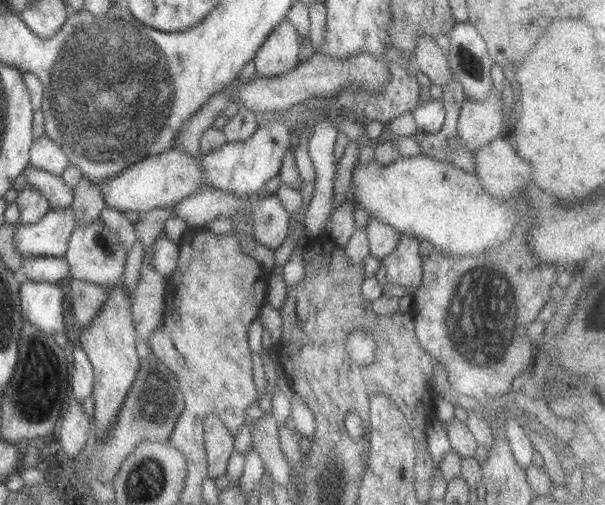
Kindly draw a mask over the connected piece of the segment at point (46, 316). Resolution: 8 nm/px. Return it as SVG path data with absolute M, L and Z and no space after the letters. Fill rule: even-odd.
M19 277L21 317L45 334L65 333L62 284L31 282Z

